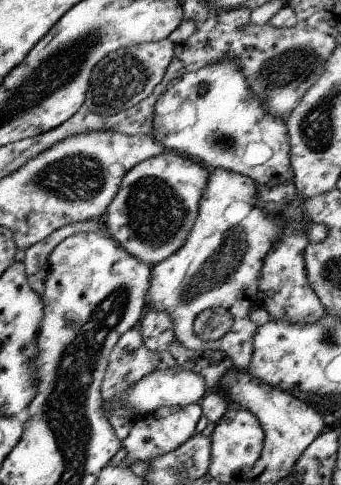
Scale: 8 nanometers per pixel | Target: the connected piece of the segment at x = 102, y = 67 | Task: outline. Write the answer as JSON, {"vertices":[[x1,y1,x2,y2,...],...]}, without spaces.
{"vertices":[[168,37,161,41,119,48,106,55,91,70,82,112,110,116,143,101,152,93,154,86,162,80,166,67,172,60,175,44,176,39]]}

